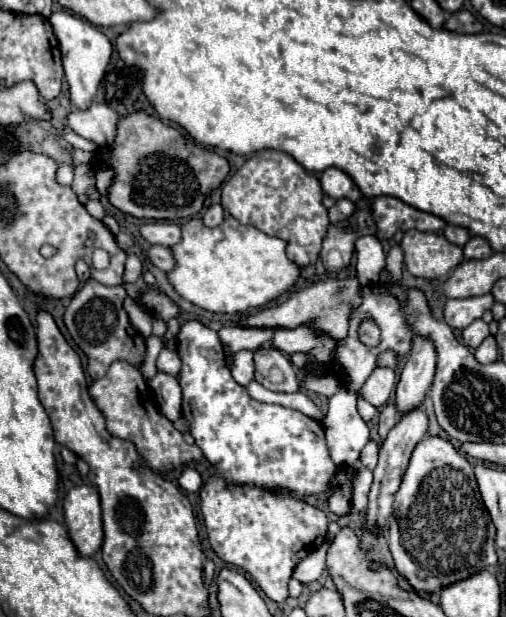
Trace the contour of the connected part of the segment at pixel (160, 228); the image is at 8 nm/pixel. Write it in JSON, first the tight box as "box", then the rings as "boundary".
{"box":[140,222,182,246],"boundary":[[[154,222],[154,224],[144,224],[140,226],[140,234],[150,242],[150,244],[162,244],[162,246],[174,246],[182,240],[180,226],[176,224],[166,224],[166,222]]]}

